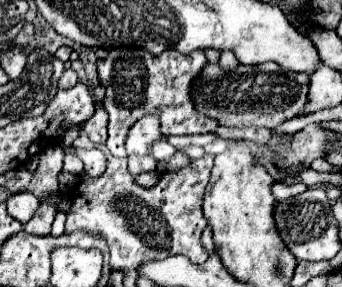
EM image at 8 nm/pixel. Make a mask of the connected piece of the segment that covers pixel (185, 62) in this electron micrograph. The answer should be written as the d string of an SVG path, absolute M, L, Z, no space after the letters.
M140 48L108 50L108 58L98 62L98 74L100 74L100 84L106 88L102 106L110 116L108 140L106 140L110 154L124 158L124 140L130 126L136 122L134 112L158 114L161 133L166 137L172 134L204 134L218 128L216 120L196 112L190 100L192 80L204 68L204 62L206 56L202 50L196 50L192 54L166 50L160 56L152 56Z

